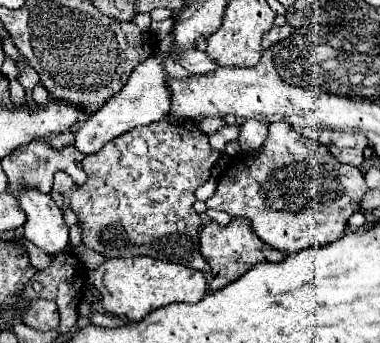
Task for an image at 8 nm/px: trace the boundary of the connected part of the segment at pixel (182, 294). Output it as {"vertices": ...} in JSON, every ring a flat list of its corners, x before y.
{"vertices":[[146,256,138,258,116,258,106,260,98,268,88,271,89,284,100,292,100,304,104,312,120,318,128,318,130,322,140,322,146,314,156,308,168,306,172,302,198,302,206,294,206,276,198,270,192,270,182,264,162,262]]}

